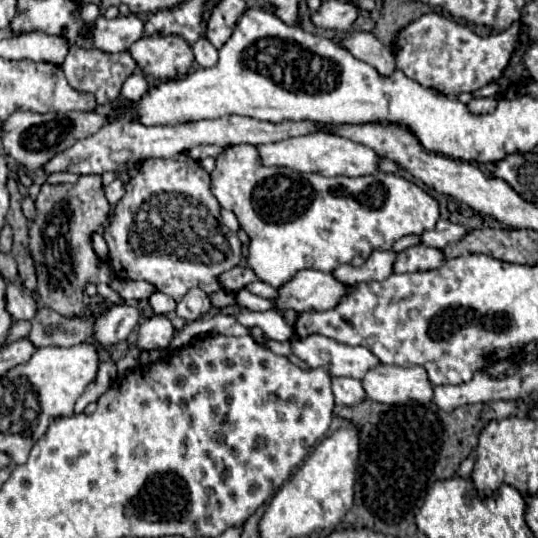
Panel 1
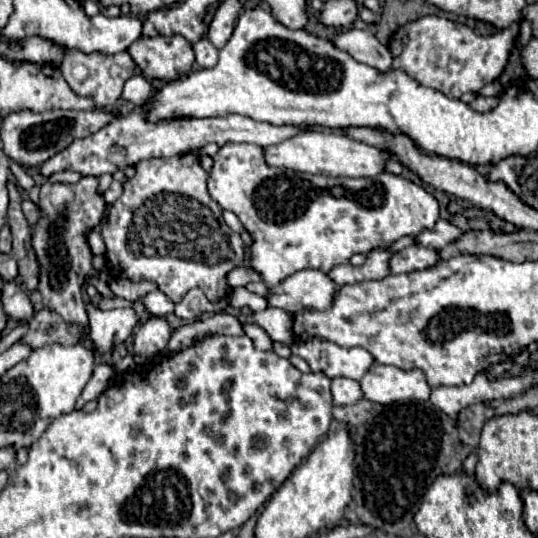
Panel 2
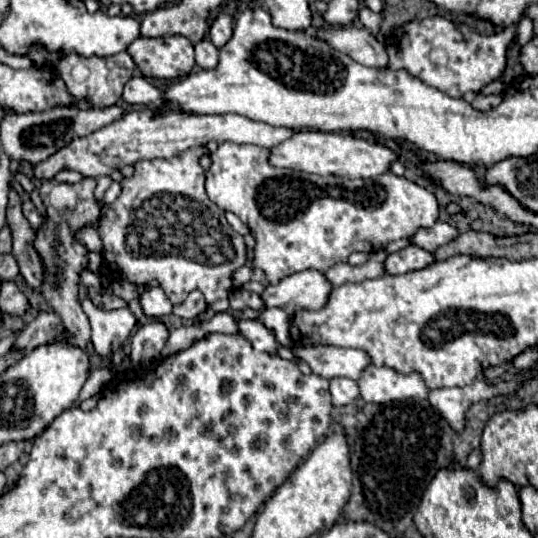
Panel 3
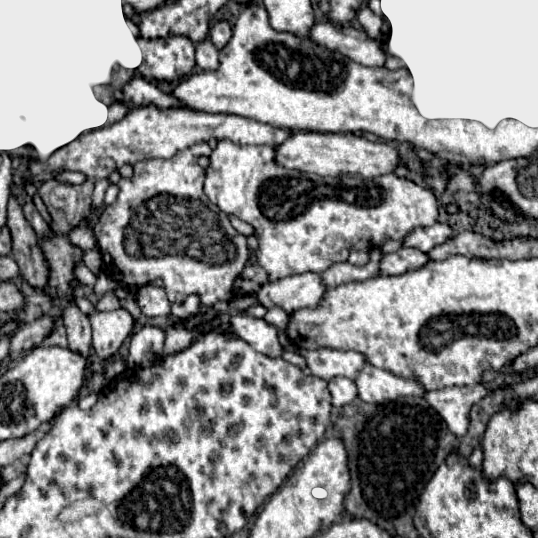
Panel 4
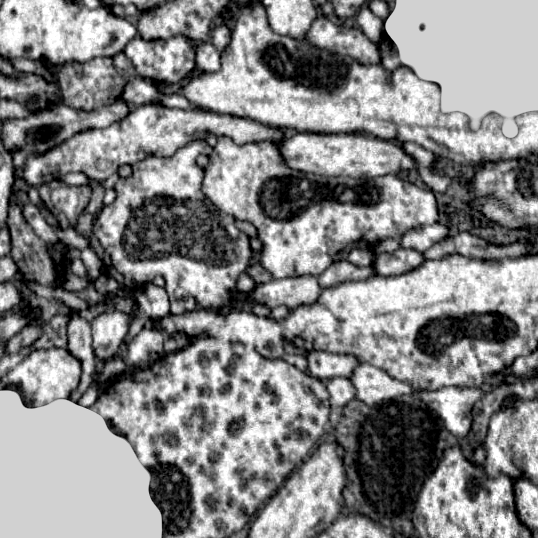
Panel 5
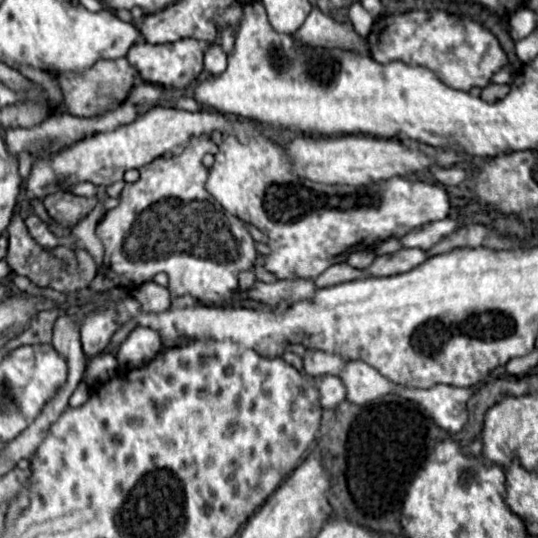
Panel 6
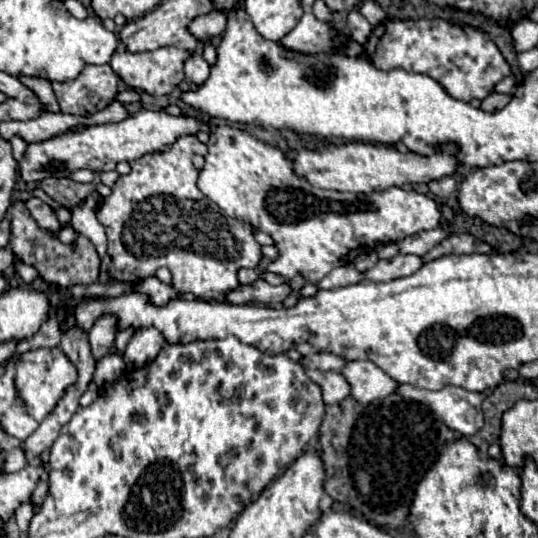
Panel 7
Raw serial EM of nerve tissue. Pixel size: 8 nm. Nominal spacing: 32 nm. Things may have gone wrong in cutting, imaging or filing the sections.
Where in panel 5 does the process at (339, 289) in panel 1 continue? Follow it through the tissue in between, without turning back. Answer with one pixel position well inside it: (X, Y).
(305, 290)

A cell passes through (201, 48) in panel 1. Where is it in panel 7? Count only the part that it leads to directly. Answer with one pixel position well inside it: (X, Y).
(197, 68)

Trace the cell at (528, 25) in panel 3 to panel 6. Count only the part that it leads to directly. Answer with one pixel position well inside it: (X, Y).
(523, 23)

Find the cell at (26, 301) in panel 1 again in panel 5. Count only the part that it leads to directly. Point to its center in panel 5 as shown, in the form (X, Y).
(3, 297)

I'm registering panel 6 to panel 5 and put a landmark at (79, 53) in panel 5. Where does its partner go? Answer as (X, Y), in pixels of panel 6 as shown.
(78, 57)

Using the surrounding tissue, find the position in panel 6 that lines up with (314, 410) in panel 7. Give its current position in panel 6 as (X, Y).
(311, 415)

